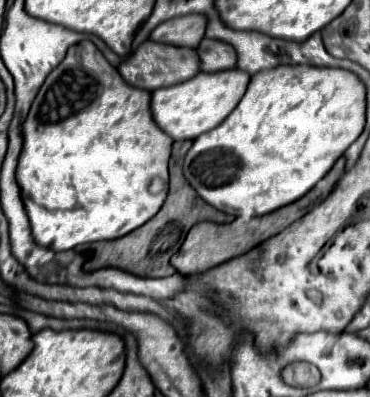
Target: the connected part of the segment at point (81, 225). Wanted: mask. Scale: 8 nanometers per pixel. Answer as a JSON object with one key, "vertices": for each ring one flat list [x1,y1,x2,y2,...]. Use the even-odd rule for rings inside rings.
{"vertices":[[90,39,72,45,62,63,46,77,22,127,24,147,16,171,38,245,46,245,52,251,68,251,82,243,118,239,160,211,166,187,158,195,152,195,148,185,156,175,168,179,172,137,152,119,150,95,146,89,128,85]]}

